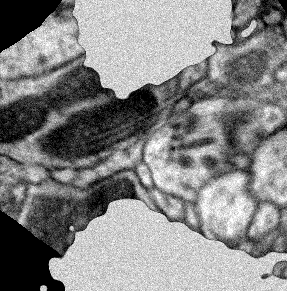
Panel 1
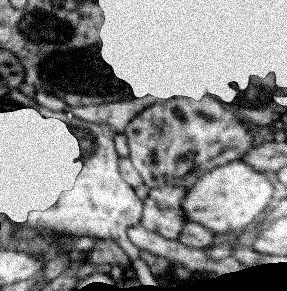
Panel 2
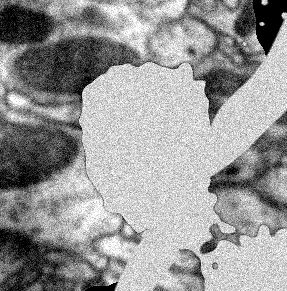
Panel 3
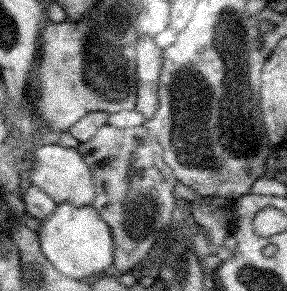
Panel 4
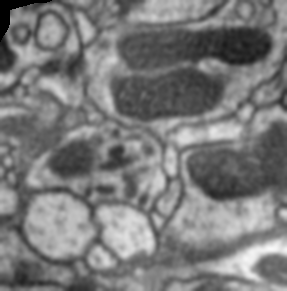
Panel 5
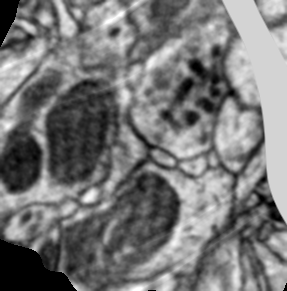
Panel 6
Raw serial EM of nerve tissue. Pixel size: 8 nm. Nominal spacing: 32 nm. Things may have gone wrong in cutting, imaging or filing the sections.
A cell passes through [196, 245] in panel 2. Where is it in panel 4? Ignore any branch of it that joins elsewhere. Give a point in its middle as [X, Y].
[38, 204]

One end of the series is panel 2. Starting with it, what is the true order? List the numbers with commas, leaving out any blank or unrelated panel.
2, 3, 6, 1, 5, 4

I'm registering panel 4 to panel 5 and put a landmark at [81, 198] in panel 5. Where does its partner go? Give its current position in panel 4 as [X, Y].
[100, 213]

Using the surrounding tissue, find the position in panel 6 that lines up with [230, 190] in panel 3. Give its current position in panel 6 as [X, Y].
[231, 57]

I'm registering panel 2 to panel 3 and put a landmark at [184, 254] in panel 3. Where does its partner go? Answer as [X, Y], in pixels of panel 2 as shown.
[171, 224]

